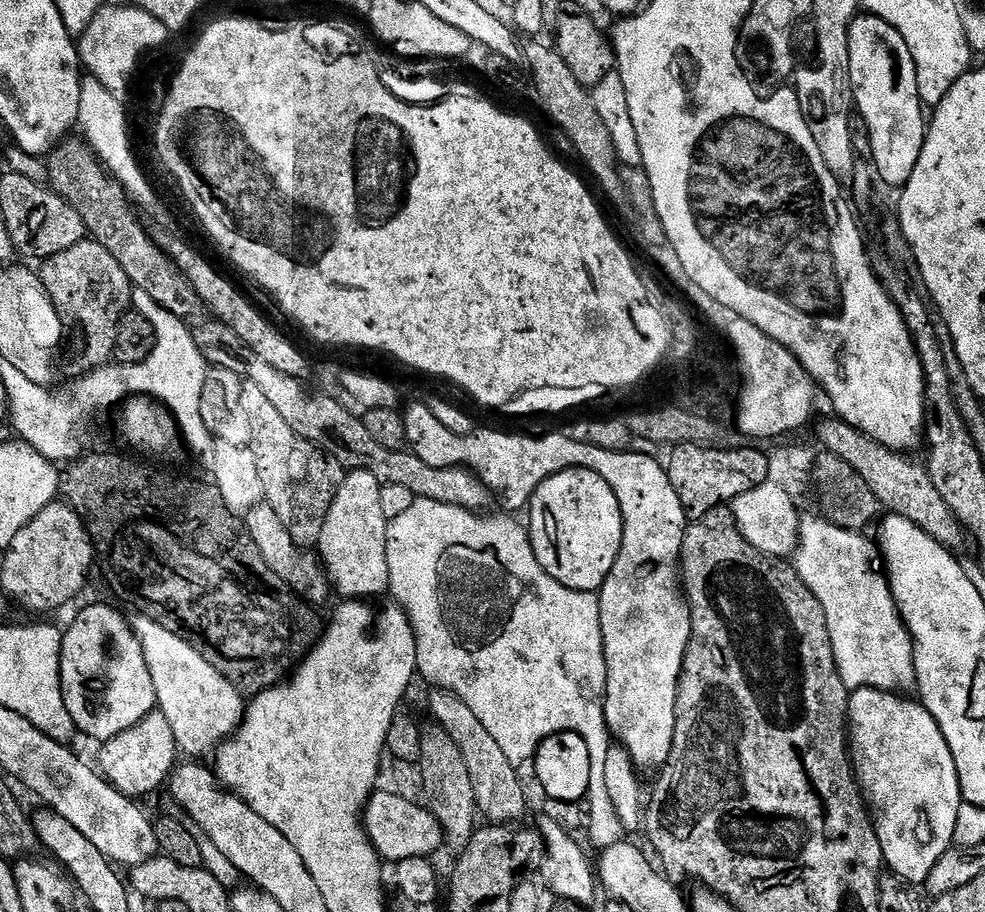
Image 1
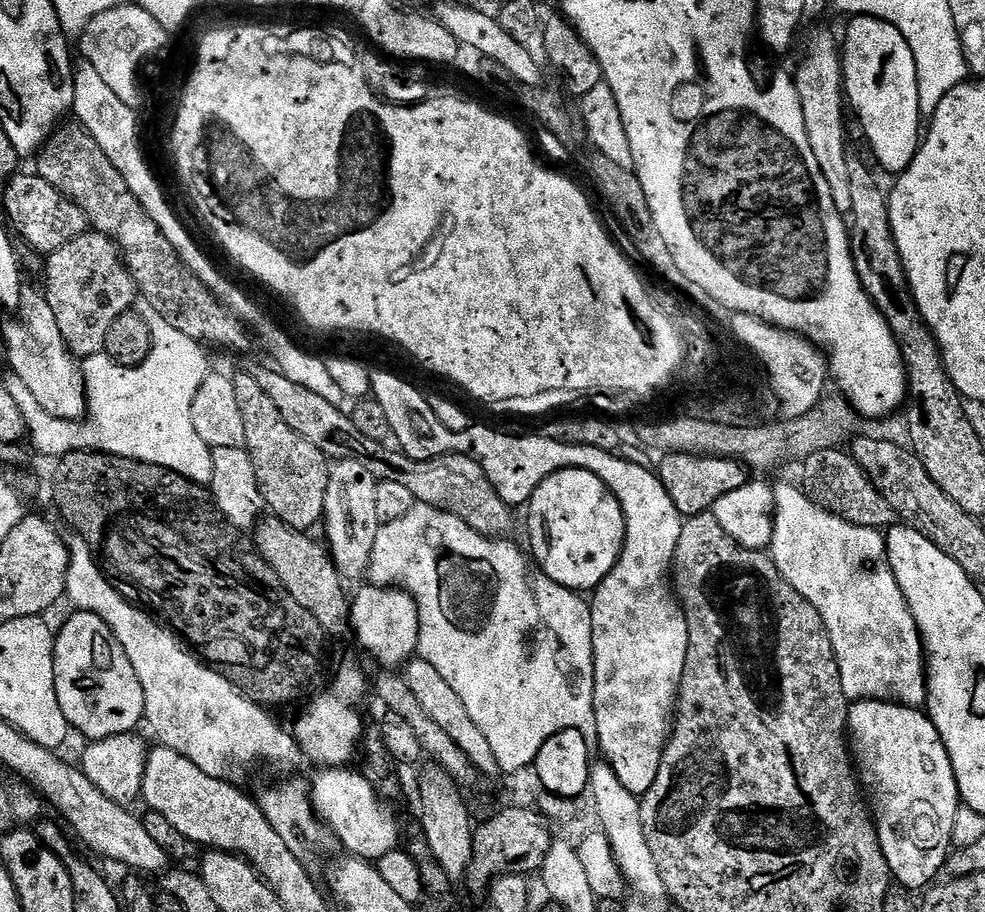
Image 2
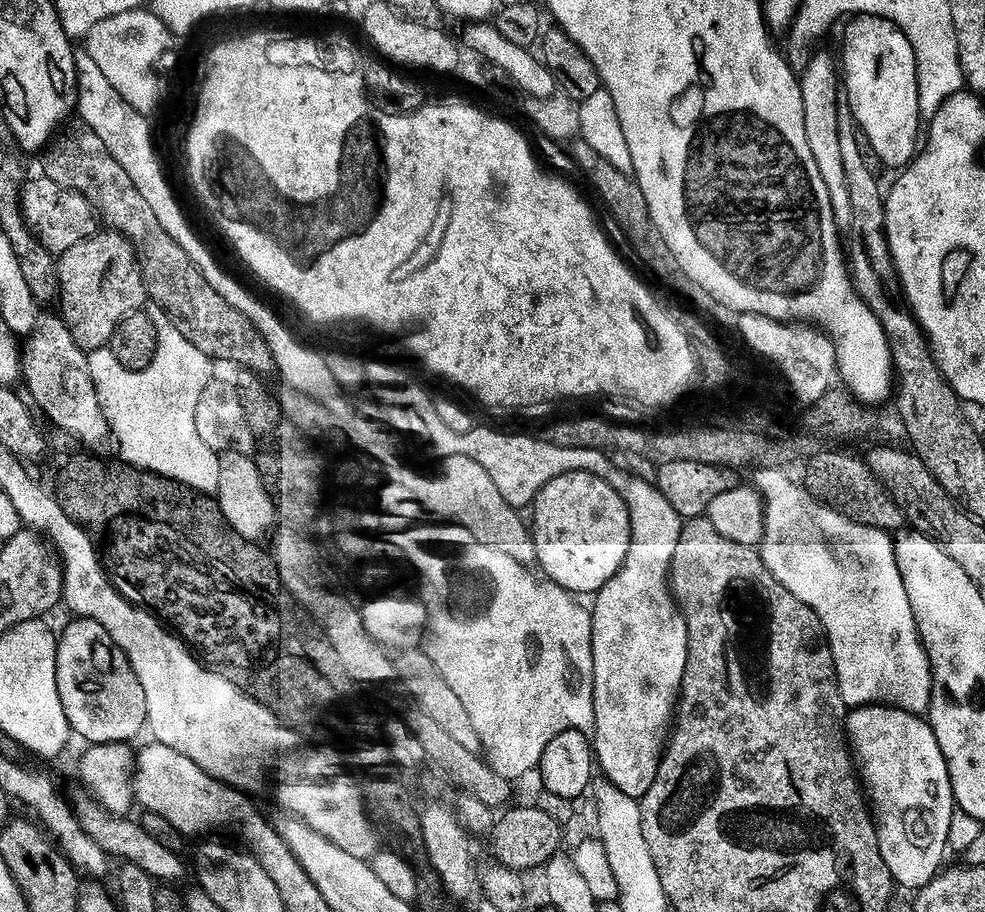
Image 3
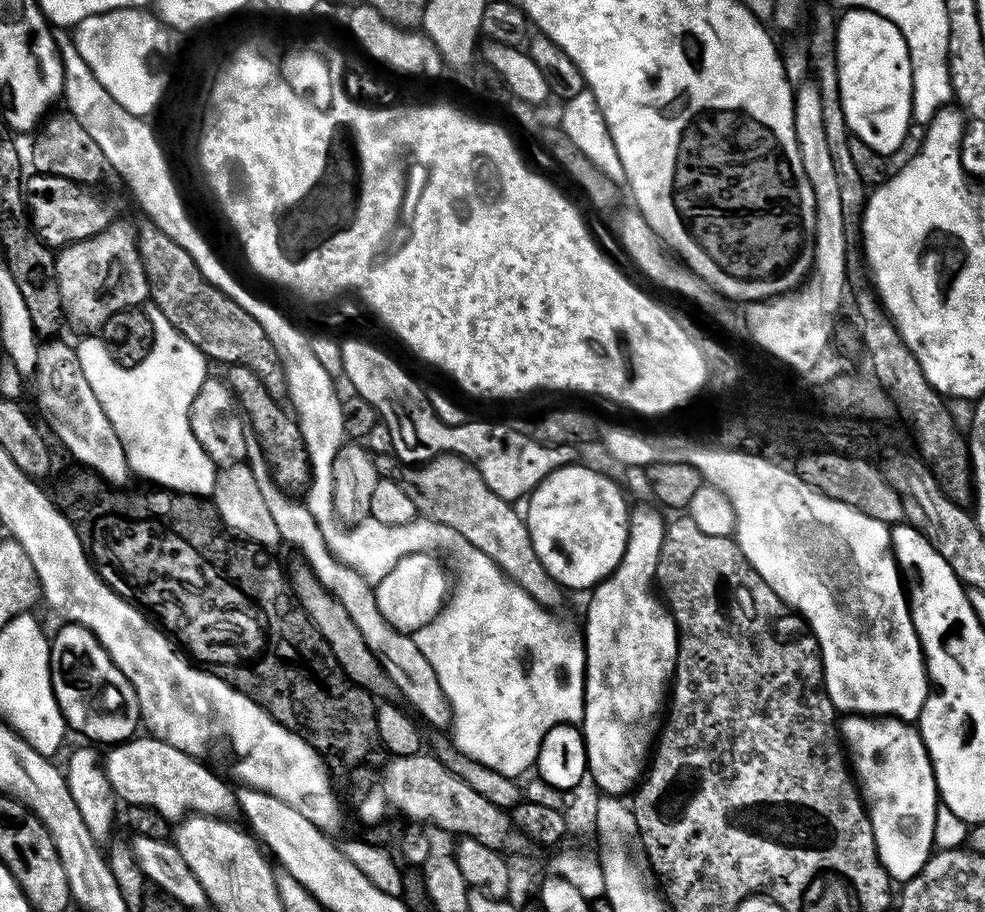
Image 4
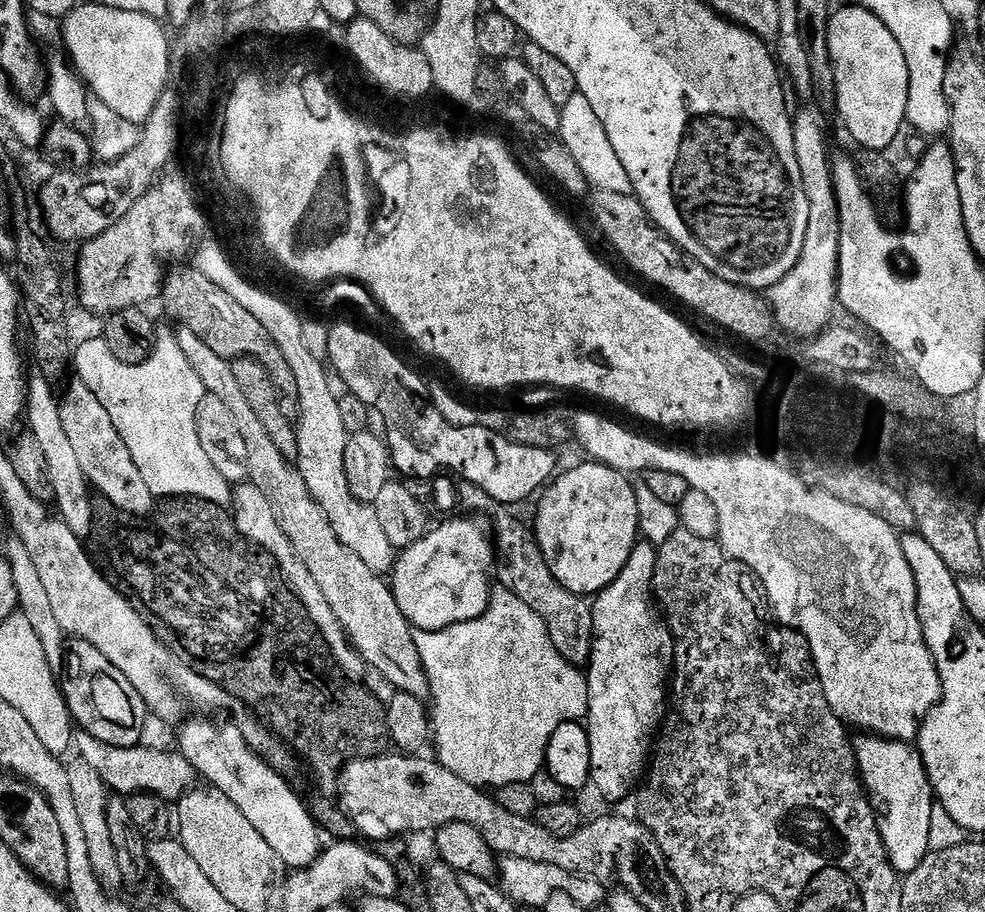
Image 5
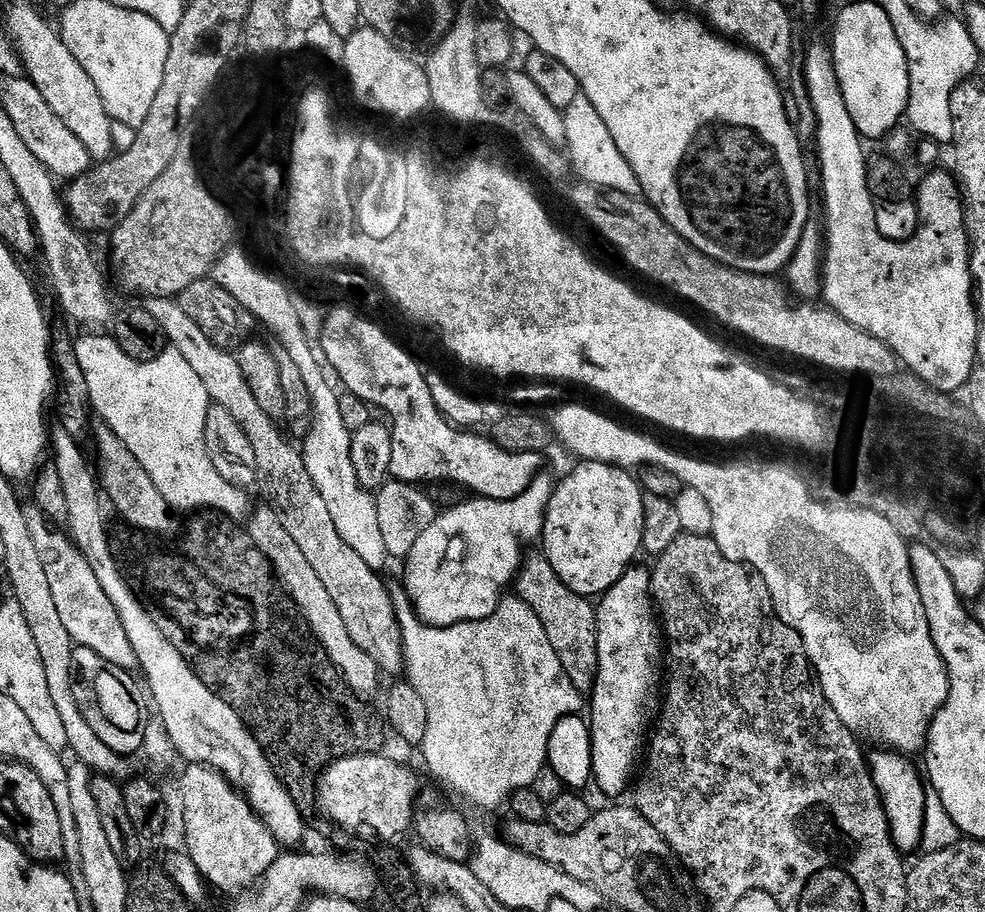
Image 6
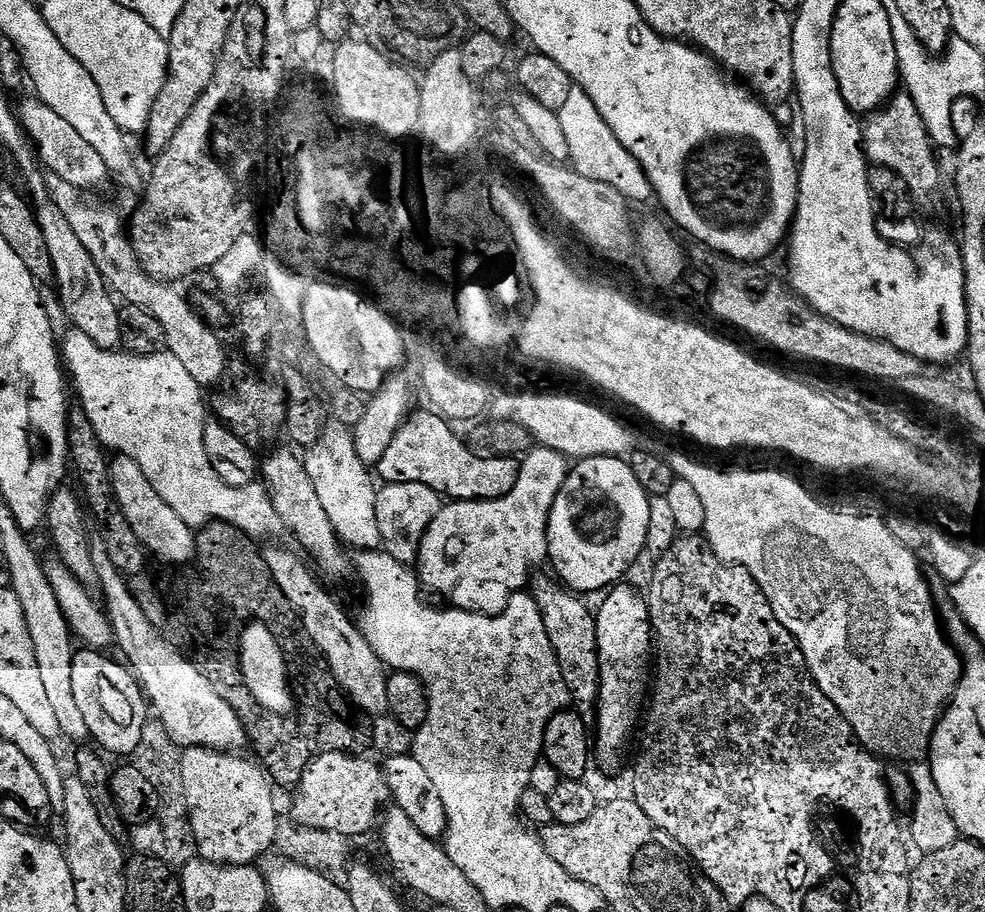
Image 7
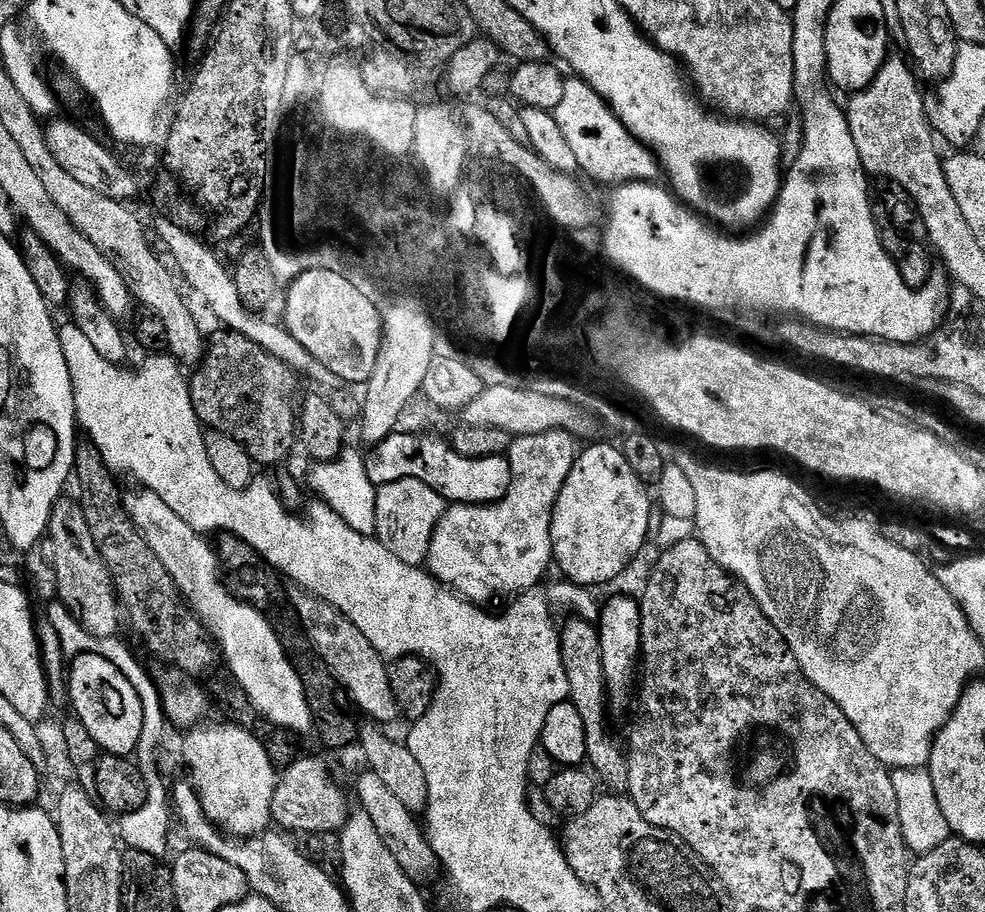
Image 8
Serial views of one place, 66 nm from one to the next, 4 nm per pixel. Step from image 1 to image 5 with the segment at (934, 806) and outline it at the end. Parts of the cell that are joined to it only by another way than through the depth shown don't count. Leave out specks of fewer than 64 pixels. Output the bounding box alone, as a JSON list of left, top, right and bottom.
[854,734,917,873]

